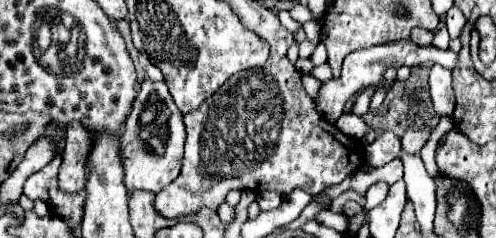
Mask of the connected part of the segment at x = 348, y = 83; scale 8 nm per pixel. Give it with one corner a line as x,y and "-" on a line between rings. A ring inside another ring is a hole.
400,40
400,42
390,42
390,44
382,44
382,46
372,46
372,48
364,48
364,50
356,50
352,54
346,56
344,60
344,70
342,76
336,80
328,80
326,84
320,86
318,96
314,100
314,106
318,110
318,114
322,114
322,118
326,118
328,122
336,122
336,118
342,116
344,112
344,104
358,94
360,90
368,88
368,86
378,86
382,82
382,74
388,66
400,68
400,66
422,66
422,68
430,68
434,64
440,64
444,68
454,68
456,66
456,54
452,50
438,50
434,46
418,46
412,40

